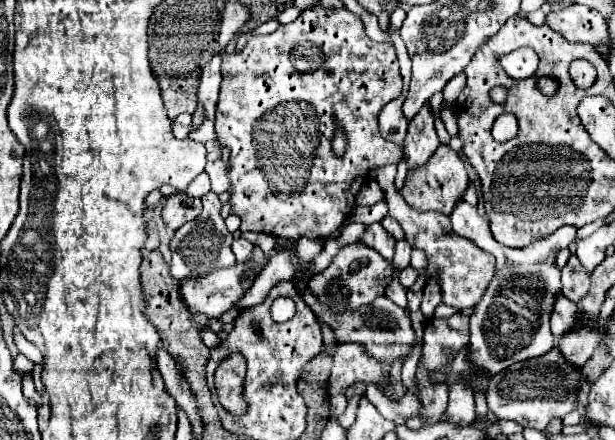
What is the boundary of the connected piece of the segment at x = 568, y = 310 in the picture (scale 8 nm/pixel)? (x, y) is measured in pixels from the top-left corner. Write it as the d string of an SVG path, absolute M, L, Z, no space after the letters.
M560 297L560 299L556 299L550 323L552 323L554 335L566 335L568 331L574 331L584 325L584 311L578 303L574 303L566 297Z

